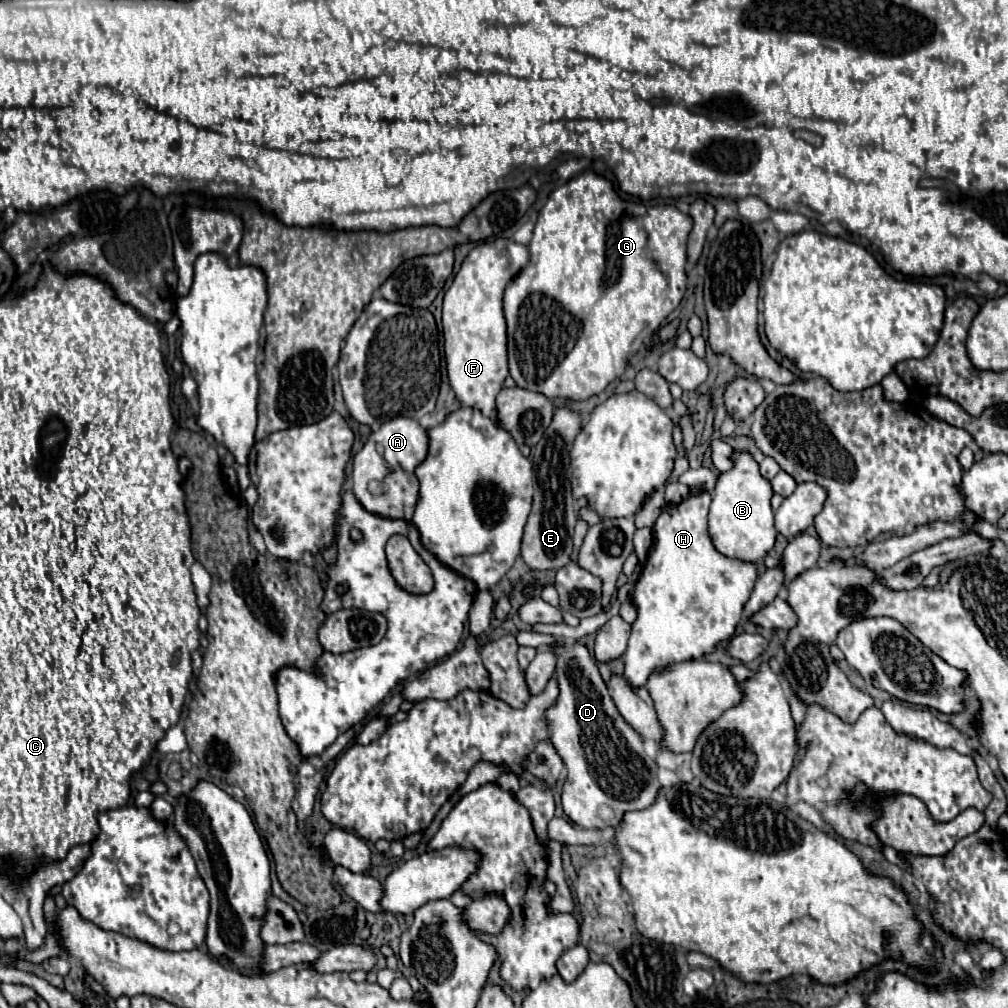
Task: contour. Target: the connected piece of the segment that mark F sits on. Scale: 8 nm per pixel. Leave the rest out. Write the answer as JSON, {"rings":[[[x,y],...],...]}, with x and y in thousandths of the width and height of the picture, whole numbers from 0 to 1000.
{"rings":[[[492,237],[486,241],[472,243],[462,257],[458,259],[456,269],[452,271],[448,283],[440,293],[440,309],[438,309],[438,322],[440,322],[440,348],[442,348],[442,366],[446,382],[452,390],[452,396],[458,402],[474,404],[478,412],[492,416],[492,392],[498,386],[500,376],[504,374],[503,352],[503,322],[500,316],[499,292],[504,279],[522,265],[526,257],[524,245],[516,243],[506,237]]]}

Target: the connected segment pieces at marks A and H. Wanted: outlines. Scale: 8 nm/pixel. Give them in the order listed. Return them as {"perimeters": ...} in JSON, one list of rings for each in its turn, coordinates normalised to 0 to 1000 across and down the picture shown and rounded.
{"perimeters":[[[[407,414],[387,416],[369,428],[361,443],[349,453],[349,485],[353,495],[367,509],[387,515],[409,515],[415,497],[415,475],[411,463],[423,453],[423,426]]],[[[696,487],[692,491],[685,491],[673,501],[661,501],[649,521],[651,535],[635,566],[635,574],[629,586],[633,612],[627,618],[623,644],[619,648],[619,670],[621,674],[625,674],[625,678],[629,678],[629,682],[641,680],[641,670],[645,670],[649,662],[661,662],[661,658],[692,654],[700,648],[706,648],[714,636],[720,636],[730,628],[730,618],[734,616],[736,604],[752,574],[752,561],[744,557],[724,555],[710,547],[700,525],[702,503],[704,489]]]]}

